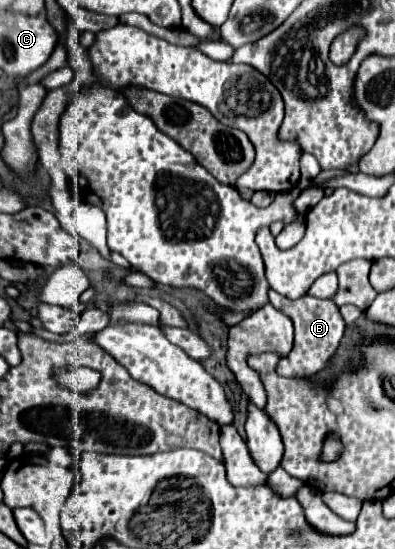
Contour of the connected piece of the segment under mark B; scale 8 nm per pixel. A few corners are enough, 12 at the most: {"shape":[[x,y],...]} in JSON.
{"shape":[[331,300],[269,302],[293,320],[295,344],[277,374],[309,378],[337,350],[345,322]]}

